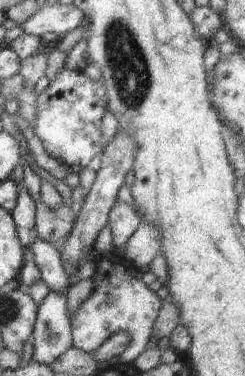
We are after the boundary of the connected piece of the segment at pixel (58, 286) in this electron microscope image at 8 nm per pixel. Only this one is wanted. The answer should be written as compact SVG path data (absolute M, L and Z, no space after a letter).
M37 238L31 243L27 257L36 263L41 273L40 279L47 283L50 290L67 293L69 275L64 272L63 257L55 244Z

